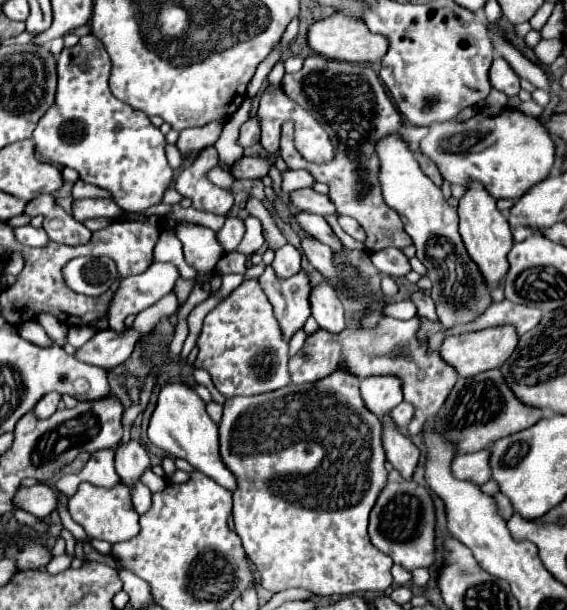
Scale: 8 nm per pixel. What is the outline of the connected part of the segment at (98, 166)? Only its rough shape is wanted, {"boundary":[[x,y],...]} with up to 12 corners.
{"boundary":[[93,34],[57,58],[43,158],[125,212],[173,182],[167,140],[109,90]]}

